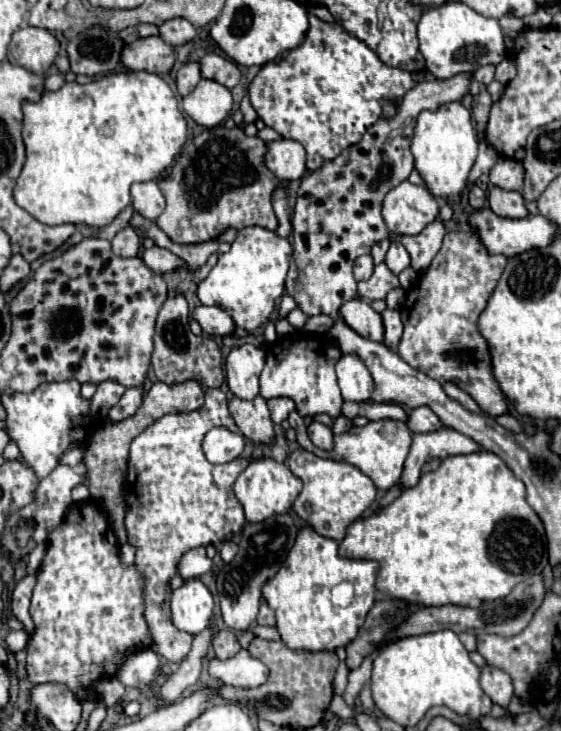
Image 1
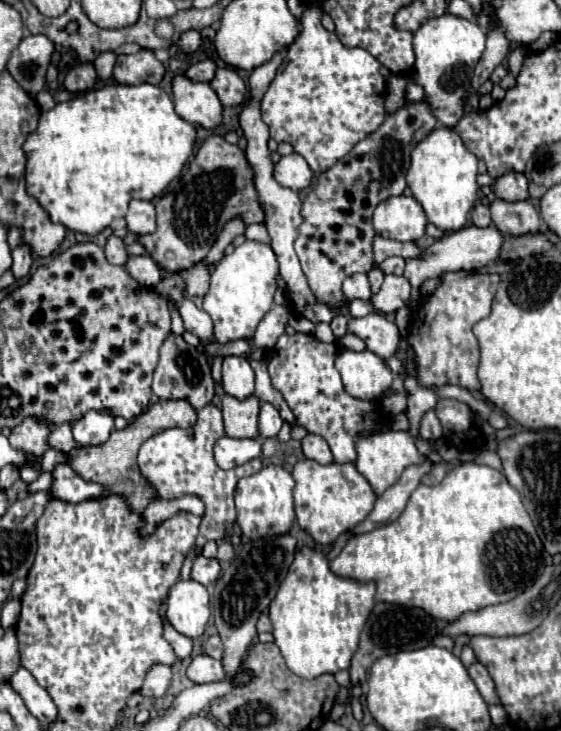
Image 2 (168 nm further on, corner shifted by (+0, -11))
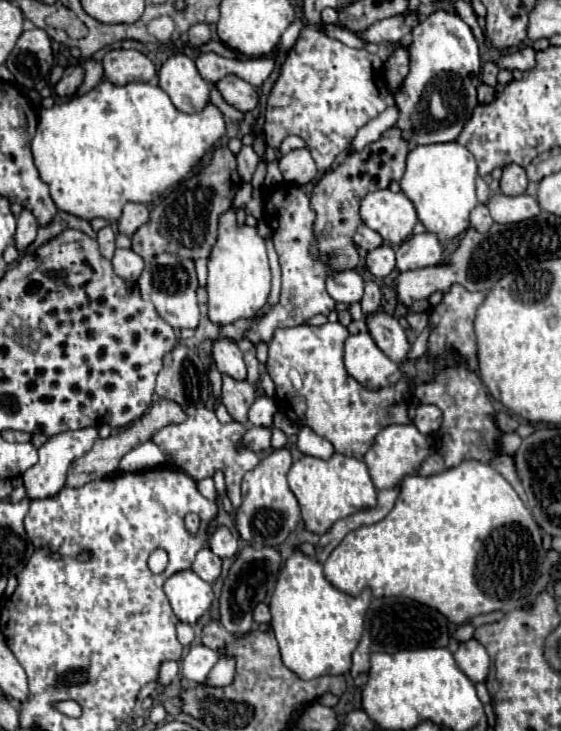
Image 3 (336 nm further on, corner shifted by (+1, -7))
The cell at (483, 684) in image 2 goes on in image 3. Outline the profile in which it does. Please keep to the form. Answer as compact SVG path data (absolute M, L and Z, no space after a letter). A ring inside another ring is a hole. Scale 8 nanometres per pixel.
M469 639L465 643L459 645L459 649L453 653L455 661L459 663L459 669L473 681L485 681L487 679L487 671L489 671L489 655L485 651L485 647L477 641L477 639Z

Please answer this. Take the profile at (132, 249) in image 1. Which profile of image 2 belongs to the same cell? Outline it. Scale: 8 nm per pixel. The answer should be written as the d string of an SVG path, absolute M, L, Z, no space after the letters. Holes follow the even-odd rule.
M112 235L104 247L106 251L106 259L112 263L112 265L126 265L128 263L128 251L126 251L126 245L120 237Z

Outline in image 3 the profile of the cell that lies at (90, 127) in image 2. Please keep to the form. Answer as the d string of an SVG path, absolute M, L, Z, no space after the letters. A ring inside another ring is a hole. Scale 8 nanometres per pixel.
M157 76L147 83L133 82L123 87L103 79L85 95L43 109L31 147L37 171L49 185L57 209L85 221L103 217L107 223L115 223L121 217L125 203L151 203L167 187L187 177L201 157L225 135L225 131L225 117L213 103L207 103L199 113L183 113L159 87Z

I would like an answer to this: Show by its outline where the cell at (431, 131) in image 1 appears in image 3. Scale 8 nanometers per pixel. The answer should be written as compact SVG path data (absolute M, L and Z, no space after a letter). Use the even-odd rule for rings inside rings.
M453 141L453 143L437 143L437 145L417 145L407 155L407 167L405 167L405 173L403 173L403 179L399 181L399 185L401 185L401 191L415 205L417 217L423 223L423 227L429 233L437 235L439 241L451 241L469 229L469 213L473 207L479 205L479 201L475 197L475 177L477 177L475 157L463 145Z

